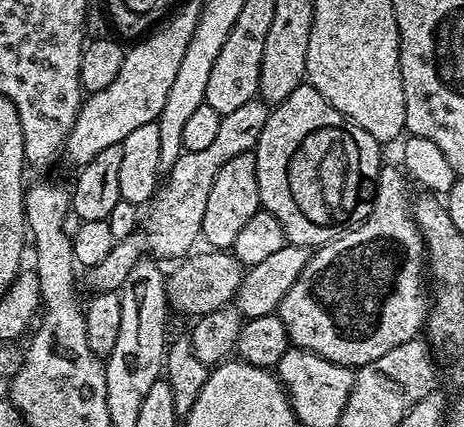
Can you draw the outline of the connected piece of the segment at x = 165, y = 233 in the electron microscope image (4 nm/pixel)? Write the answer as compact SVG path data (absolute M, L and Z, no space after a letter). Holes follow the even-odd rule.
M260 97L252 98L247 104L235 108L235 112L221 115L219 133L208 148L200 152L185 150L175 160L175 164L164 175L163 181L158 185L153 201L148 203L149 223L140 232L118 239L110 255L99 264L88 269L87 280L96 293L103 291L118 291L125 285L131 268L147 255L157 260L179 260L186 257L201 238L203 228L203 212L207 212L207 199L211 196L211 184L215 184L215 176L219 176L219 168L227 164L240 154L247 154L257 149L259 135L263 133L263 124L267 124L271 106L262 102ZM149 253L150 254L147 254Z

